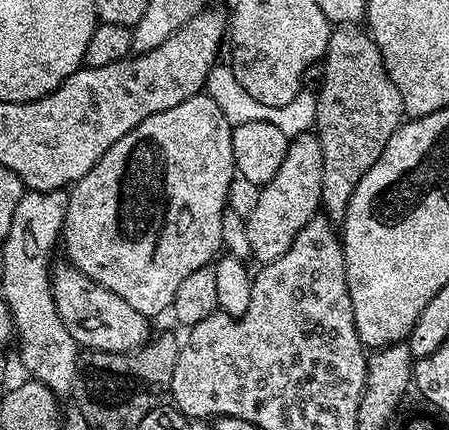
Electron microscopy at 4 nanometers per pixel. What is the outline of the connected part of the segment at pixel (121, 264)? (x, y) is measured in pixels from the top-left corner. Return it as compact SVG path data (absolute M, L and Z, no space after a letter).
M200 93L181 101L181 105L173 105L173 109L165 109L165 113L145 117L141 125L125 133L70 188L61 243L67 246L66 258L71 266L97 281L97 285L117 293L137 313L154 317L166 312L173 297L177 297L181 281L193 269L208 266L223 247L221 217L228 210L229 185L237 174L232 130L233 125L221 113L217 101Z

